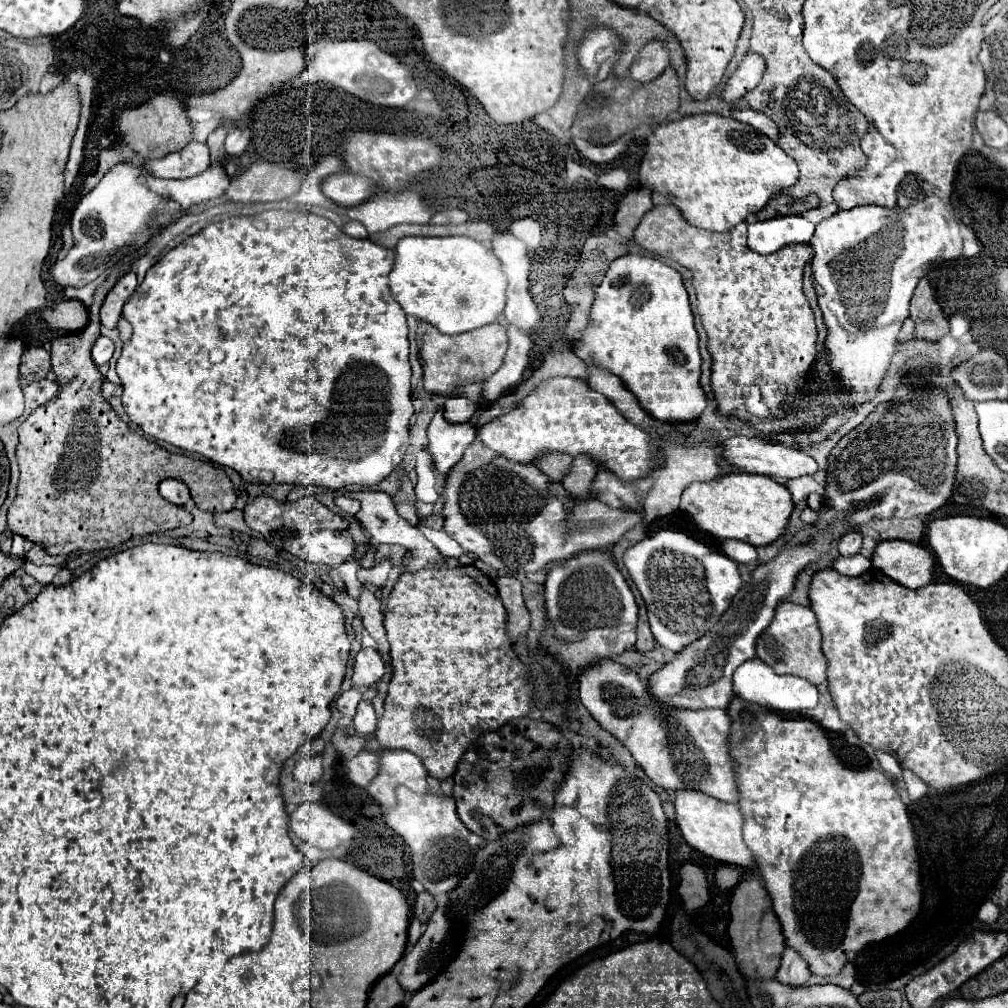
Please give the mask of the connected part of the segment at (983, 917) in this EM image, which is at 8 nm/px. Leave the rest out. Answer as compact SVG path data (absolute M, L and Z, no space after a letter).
M990 899L984 901L982 907L978 909L978 917L980 917L980 921L984 921L984 923L996 921L998 915L1000 915L1000 907L998 907L994 901L990 901Z

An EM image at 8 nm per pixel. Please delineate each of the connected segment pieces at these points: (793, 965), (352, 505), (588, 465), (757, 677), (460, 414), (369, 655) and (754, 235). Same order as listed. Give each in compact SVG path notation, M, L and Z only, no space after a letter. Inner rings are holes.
M786 947L776 977L778 977L780 981L784 981L784 983L804 985L810 975L812 975L812 973L810 973L808 963L804 961L804 957L802 957L798 951L794 951L792 947Z
M336 495L336 505L338 505L340 511L344 511L344 513L348 513L348 515L358 513L358 509L360 509L360 503L358 503L356 499L346 497L346 495Z
M586 457L574 459L574 467L572 467L570 475L566 475L562 485L572 495L572 499L578 503L580 499L586 499L594 475L596 475L596 465L592 461L588 461Z
M759 658L748 660L734 673L734 693L750 703L772 707L784 713L802 713L818 705L818 691L812 683L794 677L794 675L776 675L770 667Z
M464 395L448 397L446 403L444 403L444 419L450 421L450 423L466 423L466 421L470 421L474 411L476 411L474 403Z
M360 649L354 659L354 675L352 681L356 687L372 687L386 673L382 655L378 649Z
M800 215L754 221L748 225L748 247L756 253L774 253L788 243L808 243L814 223Z

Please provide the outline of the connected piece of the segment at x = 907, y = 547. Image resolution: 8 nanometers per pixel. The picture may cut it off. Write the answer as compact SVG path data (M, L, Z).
M890 539L878 543L872 565L908 589L920 589L932 583L934 553L918 543Z

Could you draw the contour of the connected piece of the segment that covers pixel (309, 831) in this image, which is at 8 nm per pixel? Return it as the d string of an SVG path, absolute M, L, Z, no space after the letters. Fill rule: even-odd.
M304 803L290 815L290 829L318 849L334 849L352 841L356 831L324 803Z

